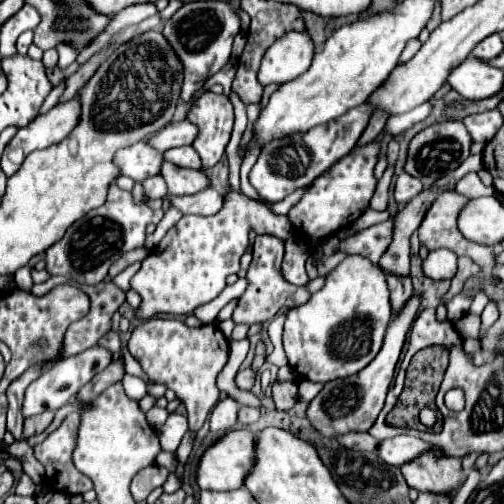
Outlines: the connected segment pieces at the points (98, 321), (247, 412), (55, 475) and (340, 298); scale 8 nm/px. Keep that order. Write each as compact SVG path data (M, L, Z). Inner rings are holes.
M102 282L96 286L80 286L90 296L90 312L80 320L70 324L64 334L60 358L74 356L98 344L102 336L112 330L112 314L126 301L126 294L112 282Z
M242 406L238 412L238 424L246 426L246 424L254 424L260 418L260 410L258 408L250 408L250 406Z
M68 414L42 444L34 446L34 456L42 462L42 466L46 466L46 480L54 490L62 490L66 494L84 494L94 486L92 480L82 476L82 472L78 472L72 462L78 424L80 414Z
M348 254L306 304L288 310L284 324L286 358L300 378L312 382L324 384L328 380L352 376L368 366L378 354L390 318L392 304L386 272L382 272L378 264L370 264L364 256ZM342 326L346 326L346 332L342 332L342 340L338 340L336 332Z

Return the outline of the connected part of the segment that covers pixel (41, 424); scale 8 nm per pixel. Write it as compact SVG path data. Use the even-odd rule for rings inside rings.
M44 412L44 414L40 414L40 416L30 416L30 418L26 418L26 420L24 420L24 432L22 432L22 436L24 436L24 438L30 438L30 436L34 436L34 434L42 434L42 432L50 426L52 420L54 420L54 412Z

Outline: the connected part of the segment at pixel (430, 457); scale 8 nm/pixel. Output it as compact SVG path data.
M422 452L422 456L402 464L400 470L408 486L420 492L450 492L466 480L460 458L434 456L434 452Z

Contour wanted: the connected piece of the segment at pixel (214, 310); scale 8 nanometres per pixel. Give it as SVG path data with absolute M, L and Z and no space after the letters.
M238 278L236 284L226 286L214 300L210 300L210 302L198 306L192 314L194 314L202 324L210 324L210 322L214 322L216 316L218 316L218 312L220 312L232 298L240 298L240 296L242 296L242 292L246 290L246 284L248 284L246 278Z

